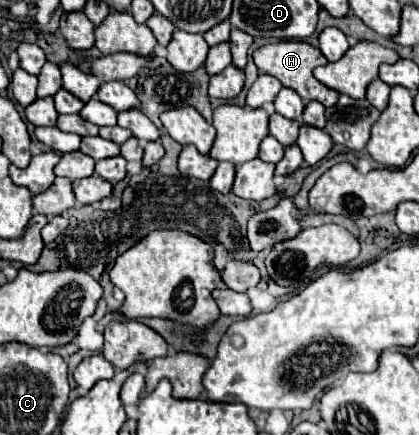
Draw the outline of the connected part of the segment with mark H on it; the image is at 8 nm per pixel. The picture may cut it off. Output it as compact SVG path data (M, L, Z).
M278 41L278 43L270 43L270 45L264 45L260 49L254 51L254 63L258 67L258 71L262 73L268 73L272 77L276 77L284 87L288 89L294 89L304 103L308 101L320 101L324 107L332 107L336 105L338 101L338 93L324 87L320 81L314 79L312 71L314 67L318 65L326 65L326 57L320 53L320 49L304 43L304 41Z

